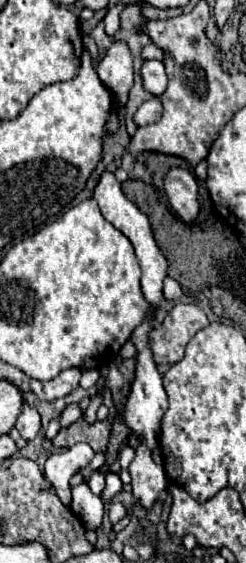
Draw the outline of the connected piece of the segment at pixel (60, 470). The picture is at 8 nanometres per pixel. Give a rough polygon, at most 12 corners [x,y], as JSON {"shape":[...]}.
{"shape":[[77,443],[45,461],[45,479],[63,505],[71,505],[69,481],[95,451]]}

